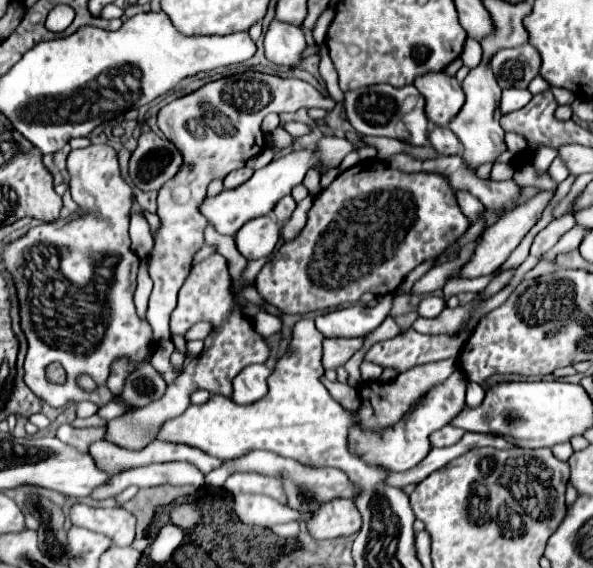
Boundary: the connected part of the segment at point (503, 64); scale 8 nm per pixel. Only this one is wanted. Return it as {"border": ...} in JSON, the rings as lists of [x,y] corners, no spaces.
{"border":[[[523,44],[499,50],[491,58],[491,66],[501,88],[527,88],[539,72],[541,56],[531,44]]]}

